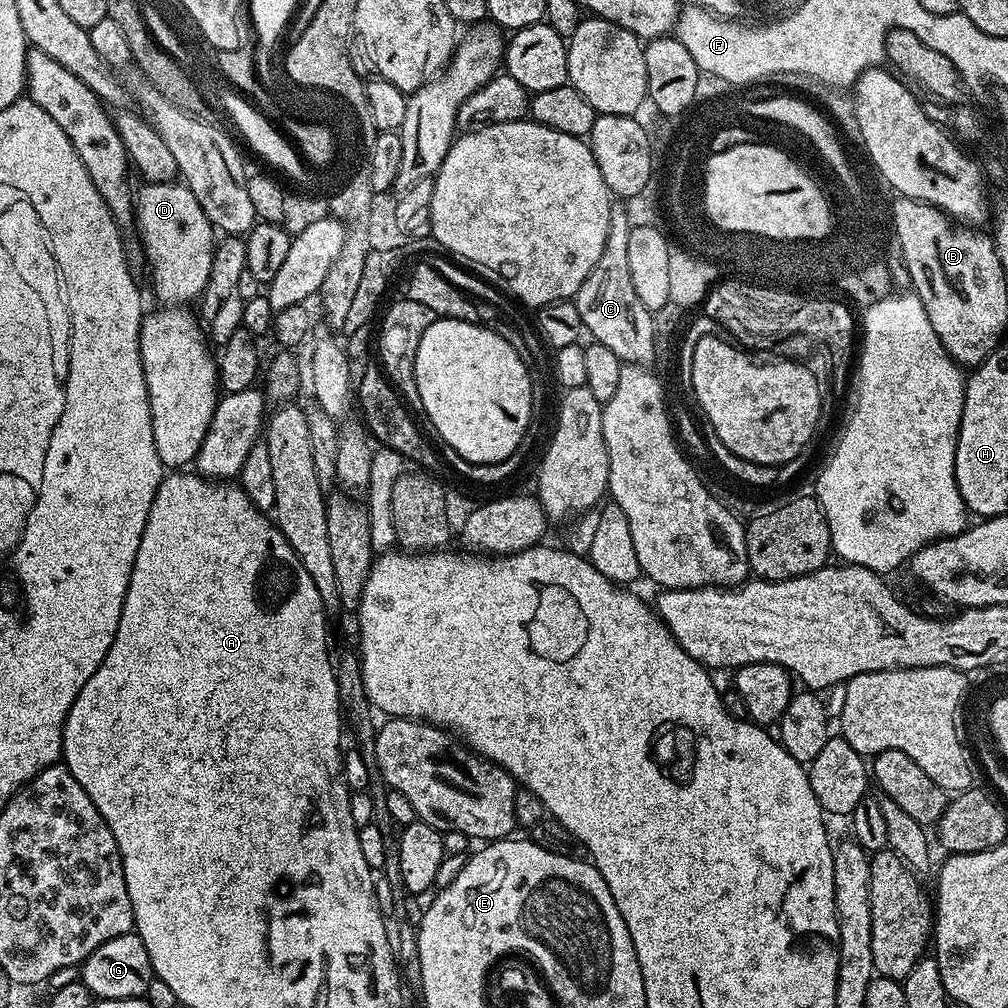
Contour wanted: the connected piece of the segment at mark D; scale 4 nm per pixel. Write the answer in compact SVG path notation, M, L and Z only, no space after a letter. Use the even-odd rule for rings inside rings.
M144 182L134 192L134 228L140 231L144 260L152 275L152 292L157 305L188 306L199 301L216 254L217 229L206 218L198 198L183 182Z

